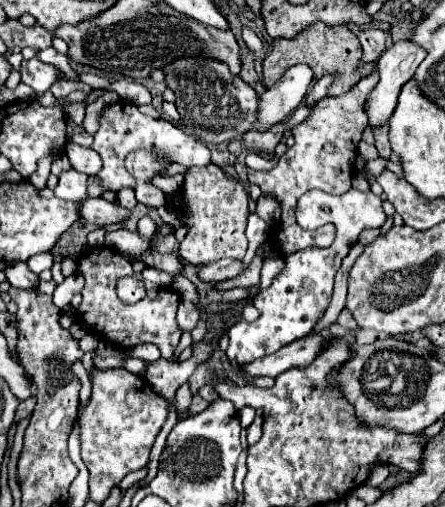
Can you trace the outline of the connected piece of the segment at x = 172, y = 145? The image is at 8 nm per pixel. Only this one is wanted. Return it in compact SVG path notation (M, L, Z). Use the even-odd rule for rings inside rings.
M118 100L116 104L108 104L102 108L100 116L100 128L94 136L92 148L102 156L104 166L98 172L96 178L88 180L88 196L100 196L102 192L118 192L120 188L130 187L135 189L135 180L124 168L124 158L130 152L136 150L152 150L152 152L162 152L170 162L178 162L184 166L206 166L212 162L212 154L206 144L198 142L194 136L186 134L184 130L176 128L168 120L156 120L146 114L140 114L134 104L126 100ZM100 178L100 182L98 182Z

